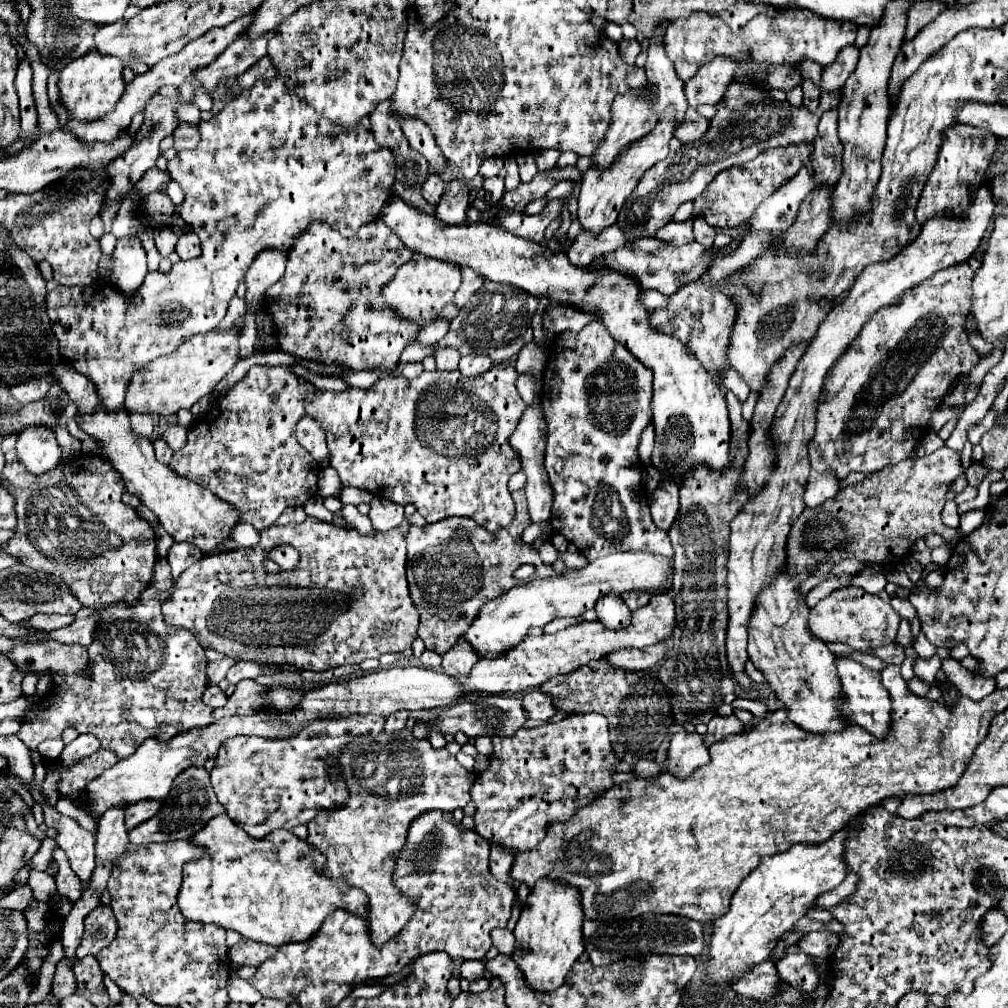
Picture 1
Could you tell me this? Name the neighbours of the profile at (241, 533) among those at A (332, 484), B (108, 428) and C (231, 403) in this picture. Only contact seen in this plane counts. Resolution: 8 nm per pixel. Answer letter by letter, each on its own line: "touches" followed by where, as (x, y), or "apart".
A: apart
B: touches (226, 539)
C: touches (250, 524)

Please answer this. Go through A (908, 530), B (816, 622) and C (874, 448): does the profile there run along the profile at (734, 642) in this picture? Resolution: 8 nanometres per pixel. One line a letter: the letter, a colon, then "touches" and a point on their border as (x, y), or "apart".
A: touches (789, 533)
B: apart
C: touches (854, 340)

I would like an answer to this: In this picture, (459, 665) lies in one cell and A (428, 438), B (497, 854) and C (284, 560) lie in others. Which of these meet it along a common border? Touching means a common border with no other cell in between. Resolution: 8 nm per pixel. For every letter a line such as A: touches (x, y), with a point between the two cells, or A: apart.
A: apart
B: apart
C: apart

